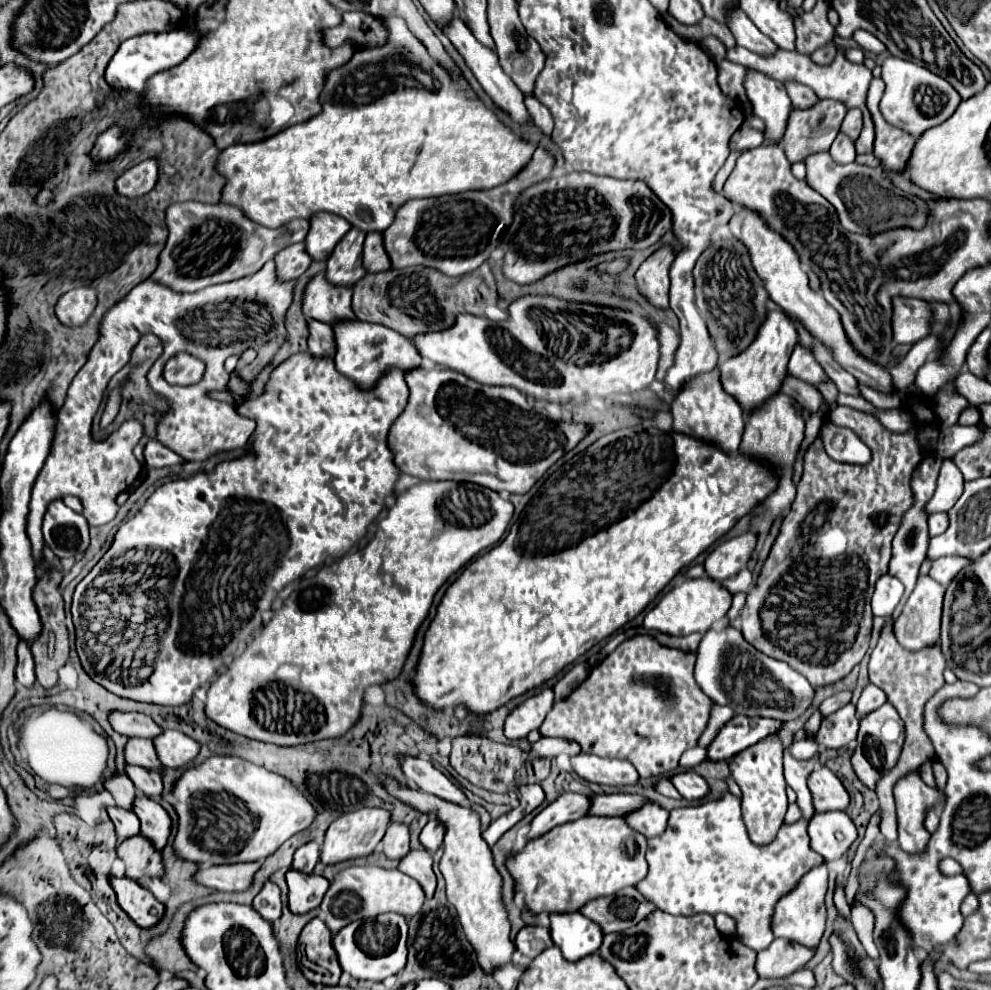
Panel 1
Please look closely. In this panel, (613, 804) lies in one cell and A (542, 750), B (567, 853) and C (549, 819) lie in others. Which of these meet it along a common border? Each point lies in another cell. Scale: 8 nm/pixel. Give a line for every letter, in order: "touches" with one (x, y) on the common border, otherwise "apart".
A: apart
B: touches (605, 815)
C: touches (589, 805)

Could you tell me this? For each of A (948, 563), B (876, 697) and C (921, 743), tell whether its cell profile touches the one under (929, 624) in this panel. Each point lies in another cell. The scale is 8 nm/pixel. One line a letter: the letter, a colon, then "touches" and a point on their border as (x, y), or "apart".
A: touches (936, 581)
B: apart
C: touches (903, 645)

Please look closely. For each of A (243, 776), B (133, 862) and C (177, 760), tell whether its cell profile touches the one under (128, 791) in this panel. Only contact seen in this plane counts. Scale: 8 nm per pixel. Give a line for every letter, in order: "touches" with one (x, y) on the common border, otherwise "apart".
A: apart
B: apart
C: apart

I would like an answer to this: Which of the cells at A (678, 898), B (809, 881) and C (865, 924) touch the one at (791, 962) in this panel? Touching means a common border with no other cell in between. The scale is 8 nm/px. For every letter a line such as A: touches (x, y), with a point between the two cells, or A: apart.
A: touches (767, 945)
B: touches (795, 942)
C: apart

